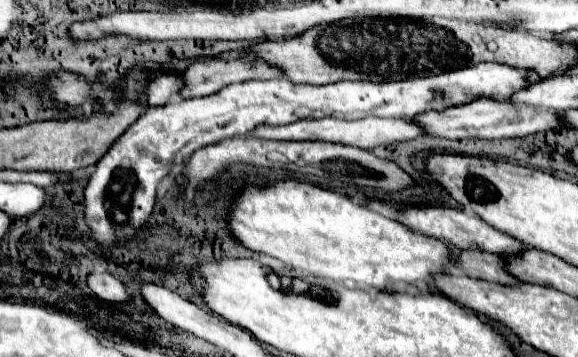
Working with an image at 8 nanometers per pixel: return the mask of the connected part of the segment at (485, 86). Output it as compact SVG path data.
M479 63L471 67L463 67L451 73L441 73L435 77L417 77L417 79L403 79L403 81L389 81L389 83L371 83L371 81L339 81L331 85L295 85L291 81L247 81L237 85L227 85L225 89L195 99L181 99L171 101L163 107L149 107L107 151L107 155L95 165L93 175L85 187L85 217L89 227L93 229L93 237L99 245L113 245L119 239L129 239L137 231L141 231L145 221L149 219L153 205L155 205L155 191L157 183L169 175L173 165L183 163L185 157L195 153L197 149L217 143L227 137L247 135L249 129L259 125L287 125L299 119L323 119L323 117L337 117L337 119L363 119L363 117L415 117L425 111L443 111L455 105L467 105L479 97L487 99L509 99L519 89L527 89L537 79L529 77L525 69L511 69L509 65L499 63Z

